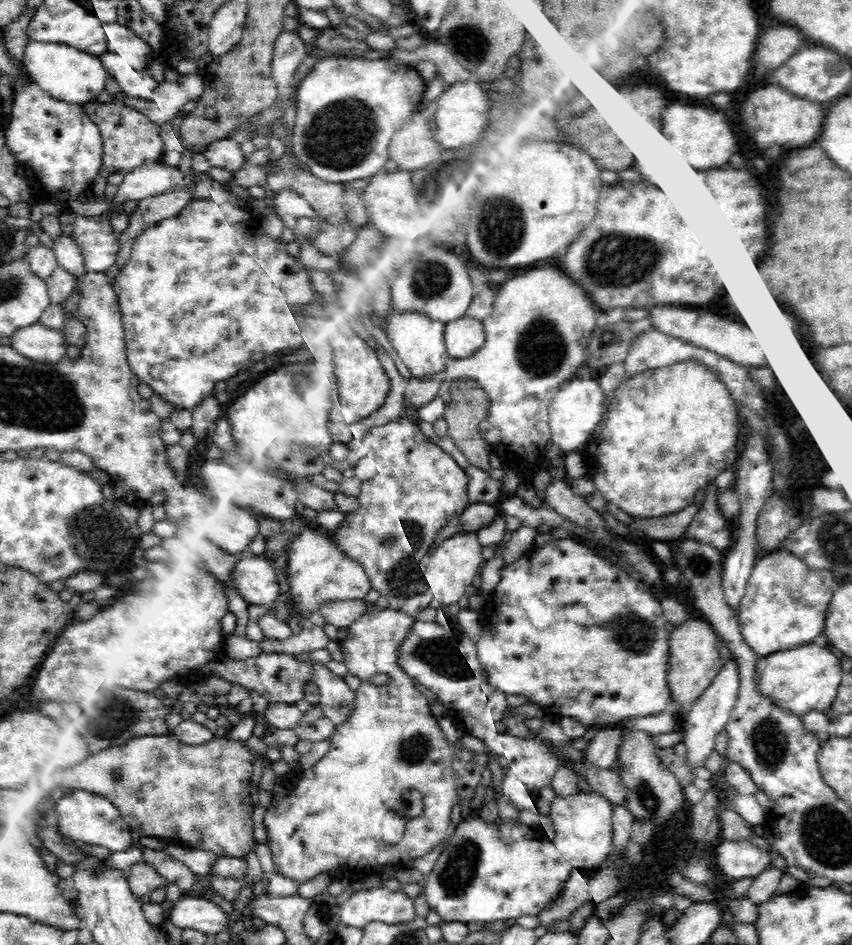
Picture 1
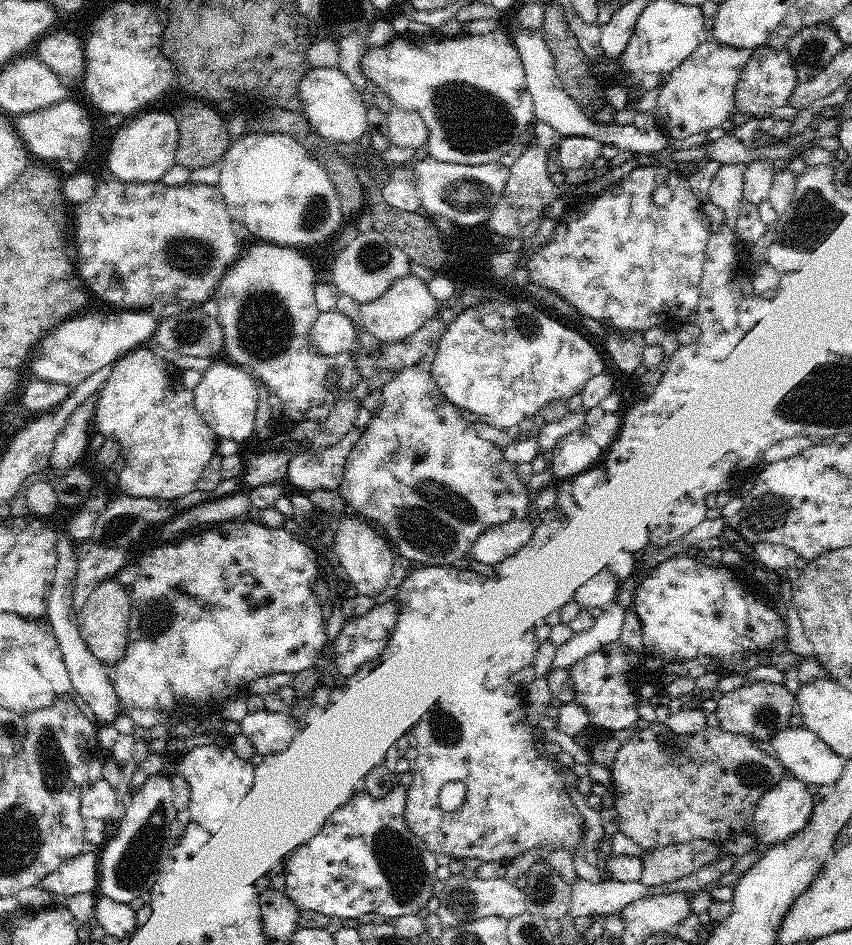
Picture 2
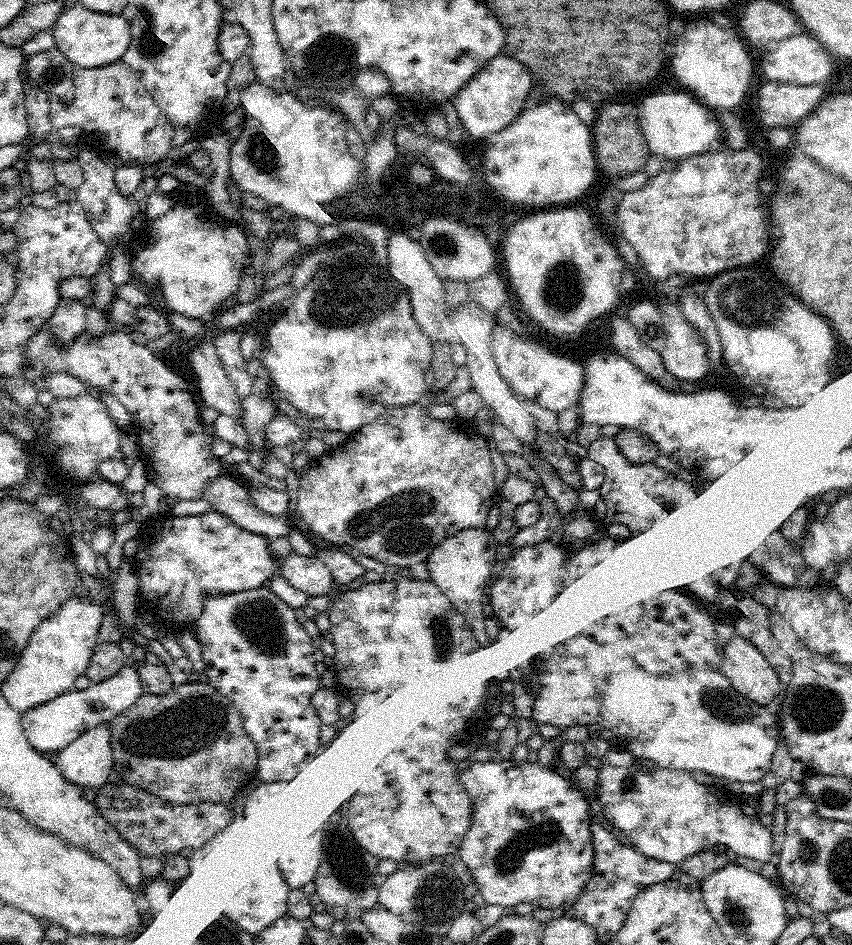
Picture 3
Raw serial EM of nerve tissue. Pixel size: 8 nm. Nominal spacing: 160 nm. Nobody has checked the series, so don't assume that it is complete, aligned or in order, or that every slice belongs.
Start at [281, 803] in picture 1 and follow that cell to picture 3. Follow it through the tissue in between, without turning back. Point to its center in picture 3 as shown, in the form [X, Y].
[405, 655]

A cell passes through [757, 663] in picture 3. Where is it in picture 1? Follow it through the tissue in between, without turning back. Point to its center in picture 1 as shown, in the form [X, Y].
[694, 659]

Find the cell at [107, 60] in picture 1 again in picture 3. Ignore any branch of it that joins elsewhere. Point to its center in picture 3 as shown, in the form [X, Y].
[172, 35]

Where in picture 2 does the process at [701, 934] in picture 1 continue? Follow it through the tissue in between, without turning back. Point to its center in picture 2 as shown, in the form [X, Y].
[119, 921]

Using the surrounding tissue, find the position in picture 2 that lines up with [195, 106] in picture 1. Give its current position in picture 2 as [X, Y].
[617, 94]

